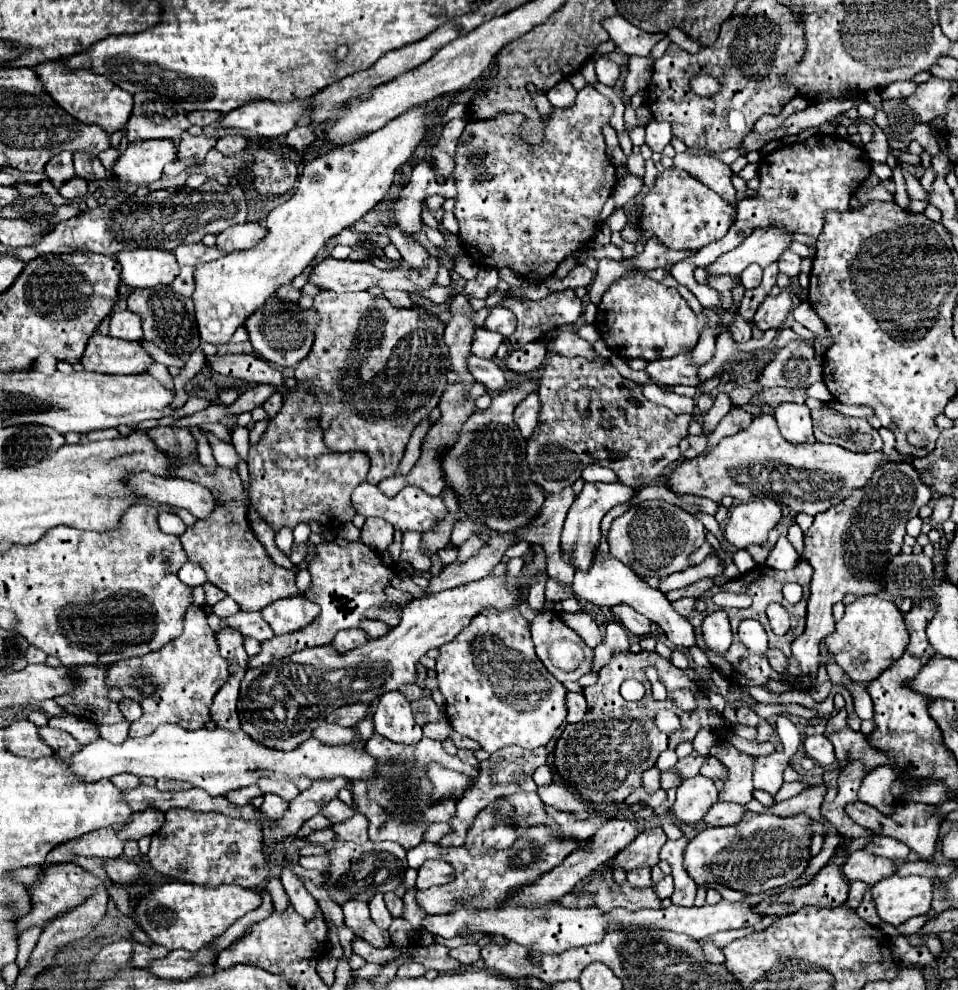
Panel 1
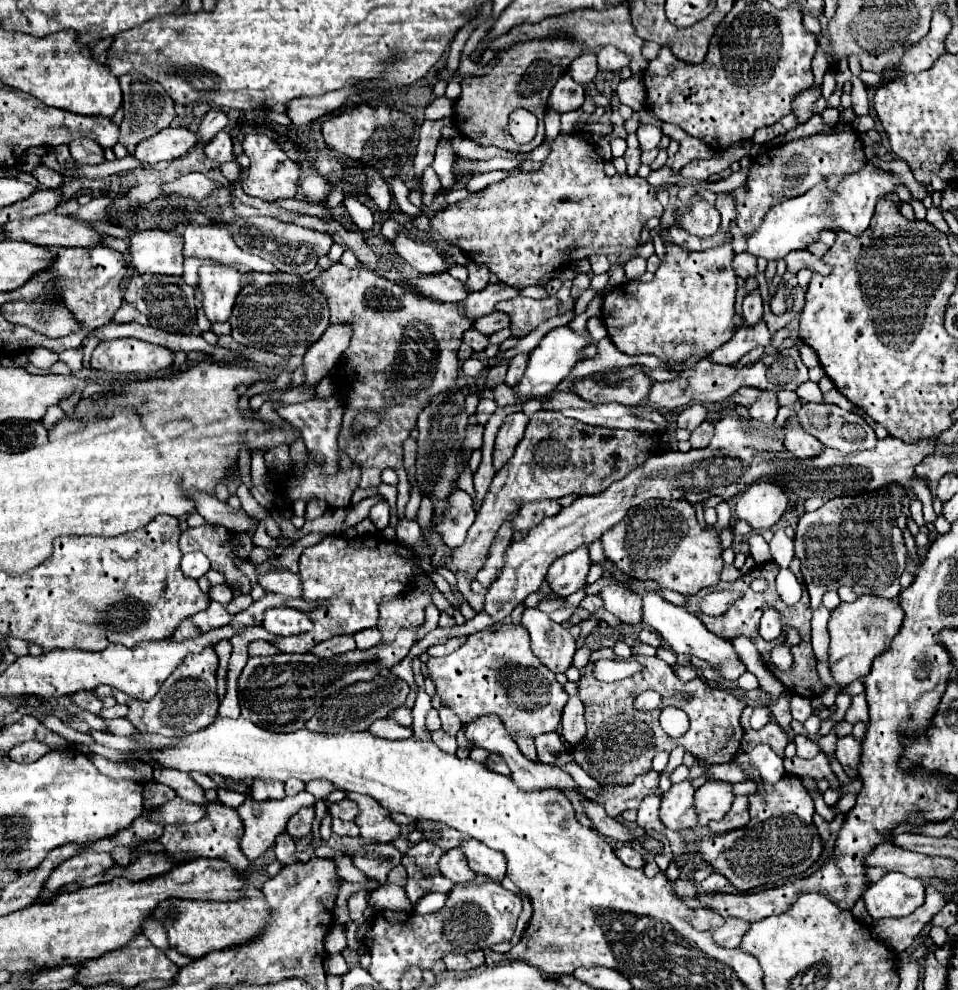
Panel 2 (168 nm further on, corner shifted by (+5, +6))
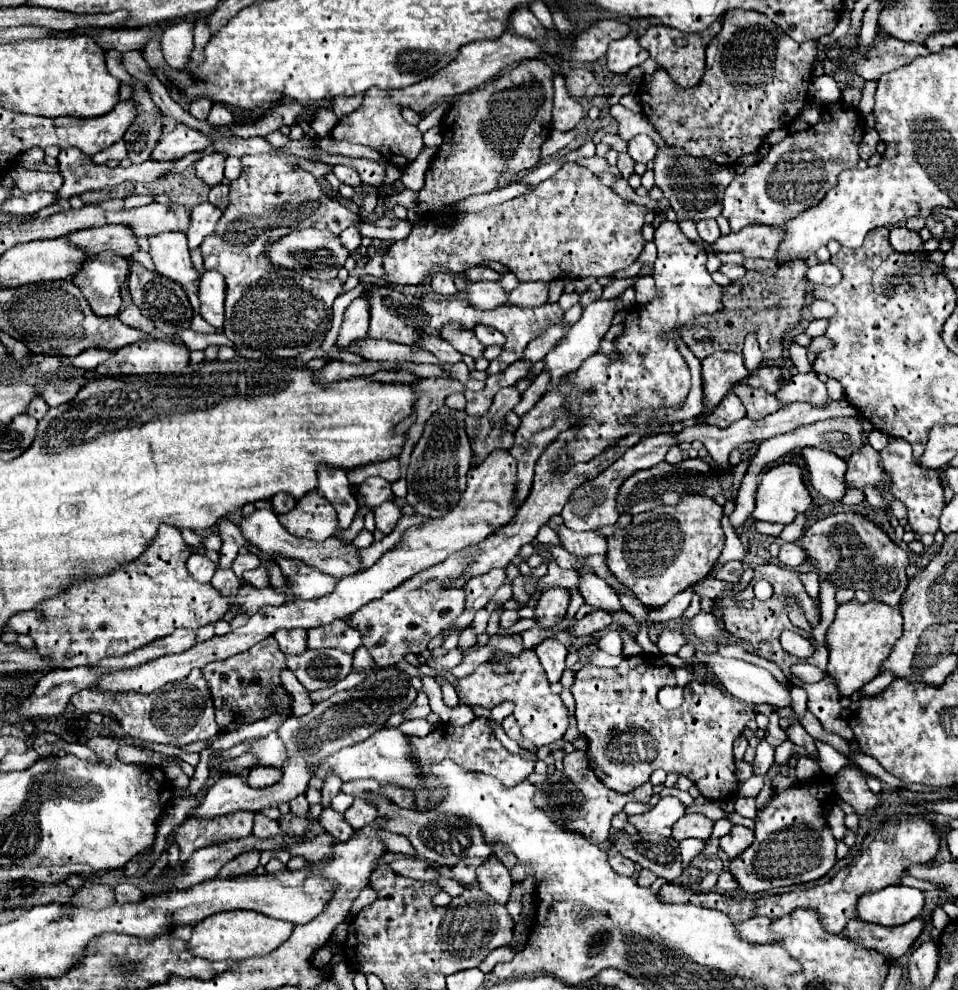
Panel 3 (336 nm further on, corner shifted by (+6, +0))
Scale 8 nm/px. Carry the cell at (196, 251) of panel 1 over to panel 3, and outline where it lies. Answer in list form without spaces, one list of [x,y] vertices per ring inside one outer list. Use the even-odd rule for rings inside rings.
[[[203,202],[193,206],[191,210],[191,226],[187,230],[187,238],[189,238],[189,248],[195,250],[201,246],[201,242],[205,240],[205,236],[211,236],[219,218],[221,218],[221,210],[217,206],[213,206],[211,202]]]

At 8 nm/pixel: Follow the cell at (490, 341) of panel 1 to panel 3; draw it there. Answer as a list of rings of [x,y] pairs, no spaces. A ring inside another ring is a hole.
[[[443,324],[441,338],[447,340],[457,352],[467,354],[471,358],[481,358],[485,346],[475,338],[473,330],[463,328],[461,324]]]

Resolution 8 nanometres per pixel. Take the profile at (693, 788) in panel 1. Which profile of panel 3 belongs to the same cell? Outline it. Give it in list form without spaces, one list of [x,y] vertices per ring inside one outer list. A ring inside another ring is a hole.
[[[665,796],[647,814],[629,816],[627,822],[635,826],[639,834],[671,836],[671,826],[685,814],[685,804],[675,796]]]

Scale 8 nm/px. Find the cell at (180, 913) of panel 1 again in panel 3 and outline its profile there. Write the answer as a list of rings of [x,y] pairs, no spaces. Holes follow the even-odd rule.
[[[231,910],[213,914],[199,924],[193,926],[193,936],[189,940],[189,950],[195,956],[201,956],[211,962],[239,962],[251,956],[265,956],[277,950],[293,932],[291,922],[273,920],[265,914],[245,912],[245,910]]]

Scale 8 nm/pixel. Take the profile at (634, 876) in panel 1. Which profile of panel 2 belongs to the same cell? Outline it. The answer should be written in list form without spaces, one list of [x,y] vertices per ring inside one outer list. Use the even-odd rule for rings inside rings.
[[[632,846],[616,848],[616,856],[618,856],[626,866],[632,866],[632,868],[644,868],[644,858],[642,858],[642,854],[638,854]]]

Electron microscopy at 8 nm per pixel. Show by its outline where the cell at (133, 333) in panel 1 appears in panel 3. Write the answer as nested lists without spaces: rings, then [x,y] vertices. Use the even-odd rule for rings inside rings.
[[[129,304],[123,312],[119,312],[119,320],[121,320],[123,324],[131,326],[131,328],[137,328],[137,330],[145,332],[145,334],[151,334],[151,332],[155,330],[153,320],[145,318],[145,316],[139,312],[139,308],[137,308],[135,304]]]

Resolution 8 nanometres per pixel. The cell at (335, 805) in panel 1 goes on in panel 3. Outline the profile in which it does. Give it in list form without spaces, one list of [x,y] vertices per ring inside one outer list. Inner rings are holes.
[[[355,798],[355,802],[351,804],[351,808],[345,812],[345,820],[355,830],[361,830],[363,826],[371,824],[377,816],[379,816],[377,806],[371,800],[365,800],[365,798]]]

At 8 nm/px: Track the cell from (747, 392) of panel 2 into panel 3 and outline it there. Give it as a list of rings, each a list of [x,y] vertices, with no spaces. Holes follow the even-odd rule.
[[[733,394],[725,396],[725,400],[721,400],[721,404],[709,414],[707,418],[707,424],[711,426],[717,426],[717,428],[727,428],[731,426],[733,422],[741,420],[745,416],[745,408],[741,404],[741,400]]]

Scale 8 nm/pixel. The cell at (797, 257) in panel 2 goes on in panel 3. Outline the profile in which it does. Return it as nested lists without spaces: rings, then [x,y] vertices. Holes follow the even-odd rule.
[[[825,262],[825,264],[817,264],[817,266],[811,266],[809,272],[809,282],[813,284],[825,284],[825,286],[833,286],[833,284],[839,284],[841,282],[841,272],[835,264],[831,262]]]

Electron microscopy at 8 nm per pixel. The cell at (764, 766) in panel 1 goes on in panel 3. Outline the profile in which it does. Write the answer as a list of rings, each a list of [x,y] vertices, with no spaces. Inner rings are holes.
[[[761,740],[759,746],[757,746],[755,762],[753,762],[753,774],[765,776],[767,770],[771,768],[771,764],[773,764],[773,754],[775,754],[775,750],[765,740]]]

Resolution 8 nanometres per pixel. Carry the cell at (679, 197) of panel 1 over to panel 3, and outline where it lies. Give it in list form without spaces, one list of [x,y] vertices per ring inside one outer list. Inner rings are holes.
[[[711,218],[711,220],[701,220],[701,222],[697,222],[697,232],[699,232],[699,236],[705,240],[705,242],[709,242],[709,244],[713,244],[721,234],[719,234],[719,226],[717,226],[717,222]]]

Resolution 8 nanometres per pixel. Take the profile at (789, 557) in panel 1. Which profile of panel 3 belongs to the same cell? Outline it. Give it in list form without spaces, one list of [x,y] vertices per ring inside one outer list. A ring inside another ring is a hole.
[[[791,542],[791,544],[783,544],[783,546],[781,546],[779,560],[781,560],[781,564],[783,564],[783,566],[799,568],[799,566],[803,566],[809,558],[807,558],[807,552],[805,552],[799,544]]]

